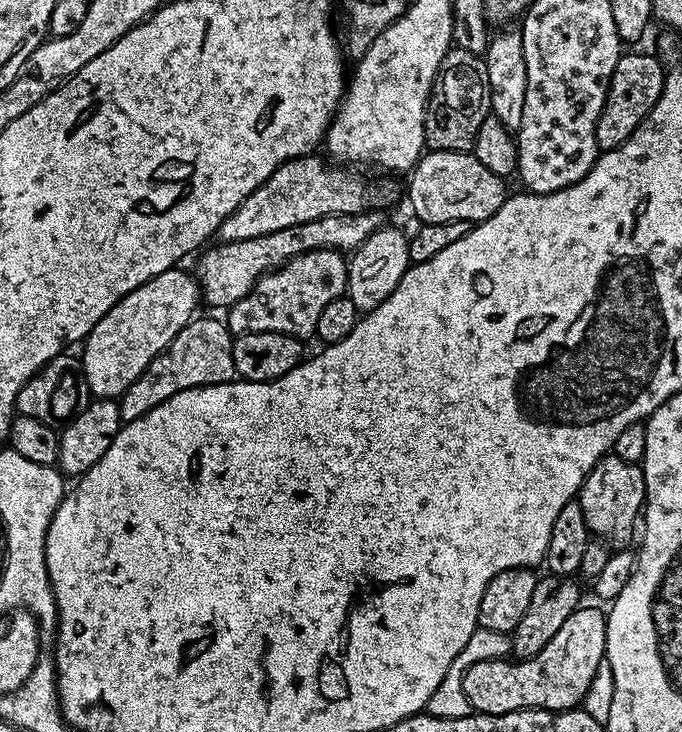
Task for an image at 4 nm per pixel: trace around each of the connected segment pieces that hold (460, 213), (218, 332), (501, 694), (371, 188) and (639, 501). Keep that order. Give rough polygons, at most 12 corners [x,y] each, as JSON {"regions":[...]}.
{"regions":[[[425,151],[407,177],[420,224],[490,218],[505,181],[472,152]],[[193,318],[118,397],[121,421],[231,384],[233,333]],[[581,606],[529,660],[474,662],[482,714],[583,705],[608,618]],[[287,160],[219,226],[245,241],[387,208],[402,188]],[[613,454],[578,493],[589,533],[627,545],[642,516],[644,469]]]}

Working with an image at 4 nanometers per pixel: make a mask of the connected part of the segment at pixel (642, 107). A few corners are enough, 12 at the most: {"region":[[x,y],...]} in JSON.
{"region":[[625,51],[614,66],[596,137],[622,146],[664,89],[659,55]]}

